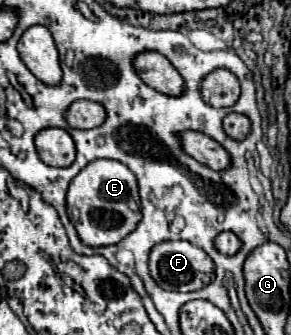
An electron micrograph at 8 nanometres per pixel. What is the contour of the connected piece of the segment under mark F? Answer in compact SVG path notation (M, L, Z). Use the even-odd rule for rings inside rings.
M168 240L168 242L156 244L150 252L148 268L150 268L150 276L154 278L154 282L160 288L176 290L176 292L200 290L206 284L210 284L210 280L214 276L214 264L212 264L210 256L202 248L198 248L186 240Z

